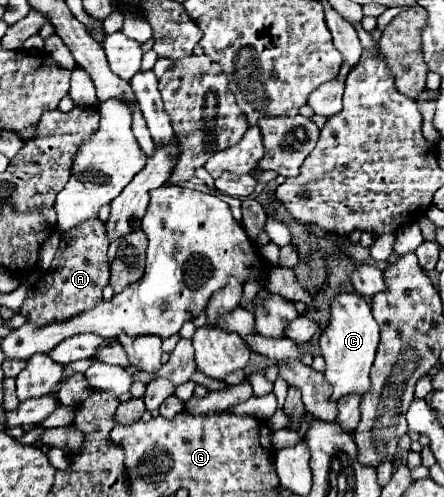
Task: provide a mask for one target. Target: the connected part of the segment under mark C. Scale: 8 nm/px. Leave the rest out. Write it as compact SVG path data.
M343 293L331 305L331 321L321 333L319 345L325 359L325 381L333 387L333 401L339 401L345 395L365 395L371 387L369 371L375 359L379 343L379 325L371 315L371 307L357 293Z

